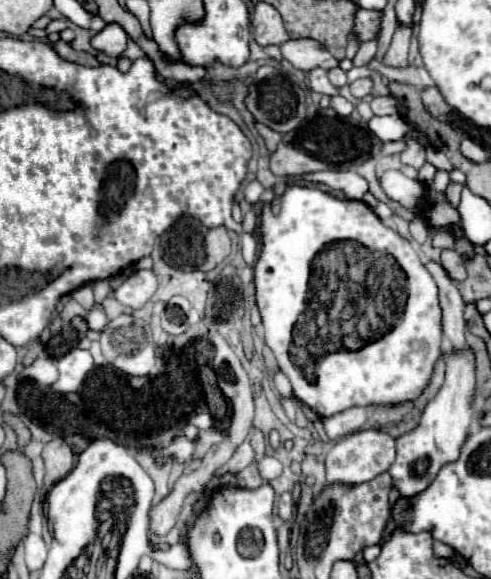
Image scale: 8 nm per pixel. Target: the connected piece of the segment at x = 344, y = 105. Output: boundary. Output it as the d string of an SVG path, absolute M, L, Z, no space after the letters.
M333 96L331 98L331 108L339 114L339 116L351 116L353 112L353 104L349 100L345 100L343 96Z

